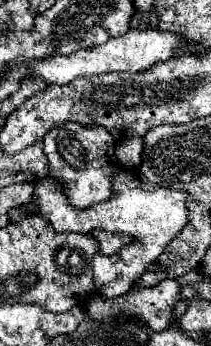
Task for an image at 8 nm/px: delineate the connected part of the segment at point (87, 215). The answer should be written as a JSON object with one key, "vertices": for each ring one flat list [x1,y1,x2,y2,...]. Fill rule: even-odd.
{"vertices":[[122,170,114,178,114,194,110,200,100,202,86,210,76,210,70,206,68,198,64,196,62,186,58,186,56,180,44,178,36,182,34,198,30,204,40,206,40,214,52,222,56,232,80,232,90,234,94,228,106,230,106,232,126,232,134,236,134,242,122,248,114,256,96,254,92,262,94,270,94,284,96,290,108,298,116,298,126,294,132,284,144,274,144,268,150,262,156,262,158,256,166,250,168,242,176,238,176,234,184,228,188,222,188,210,186,210,186,192,170,190,158,184,148,182,138,170]]}

